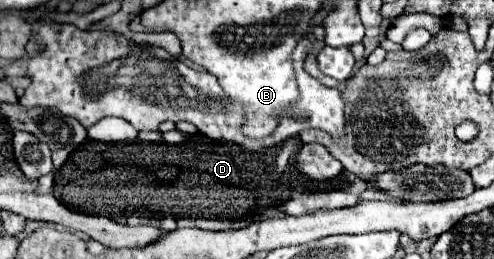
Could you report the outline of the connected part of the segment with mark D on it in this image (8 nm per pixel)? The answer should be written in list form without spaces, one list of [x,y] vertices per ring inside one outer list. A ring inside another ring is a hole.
[[[204,135],[188,143],[144,143],[118,141],[100,143],[86,139],[68,161],[54,171],[54,197],[72,211],[88,215],[142,215],[142,217],[178,217],[186,201],[188,217],[216,217],[216,219],[248,219],[264,215],[270,207],[282,205],[296,191],[334,191],[350,185],[342,183],[342,175],[318,183],[298,175],[296,155],[302,147],[300,137],[290,137],[284,143],[264,149],[262,153],[244,153],[238,145],[226,141],[212,141]]]

